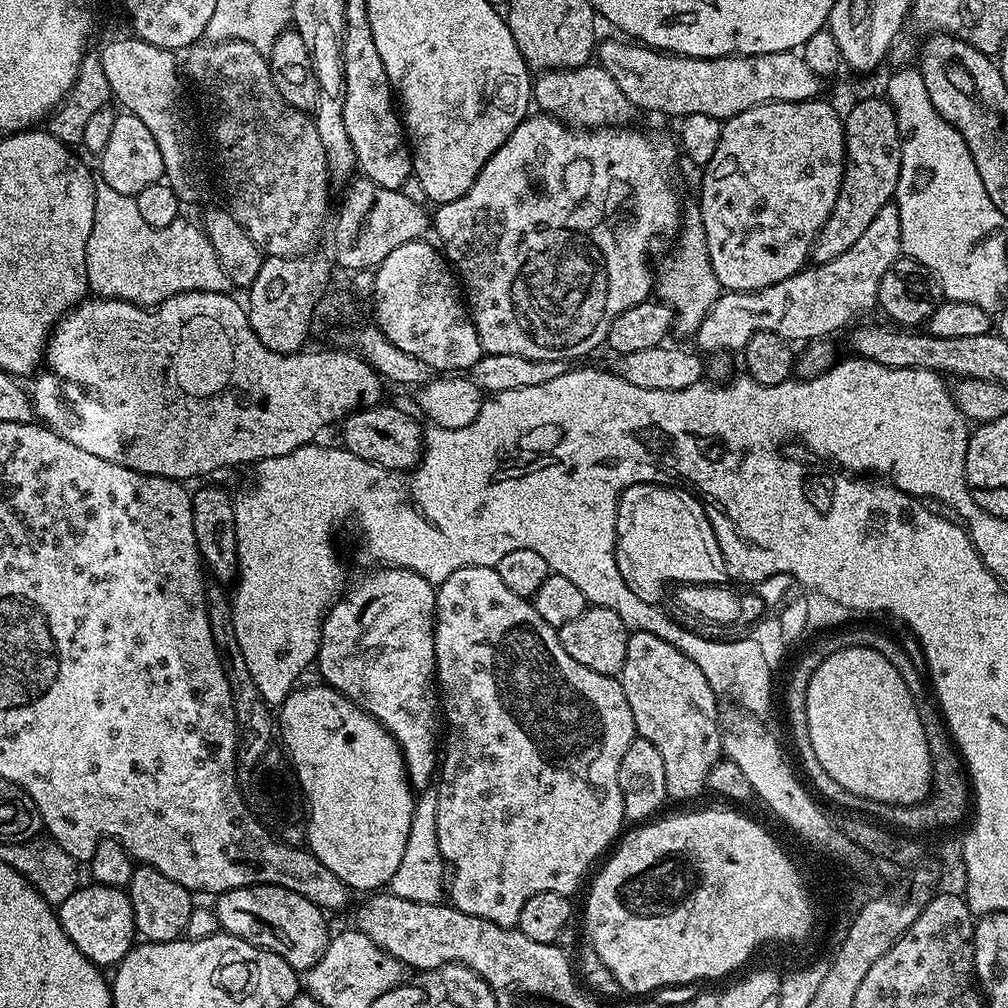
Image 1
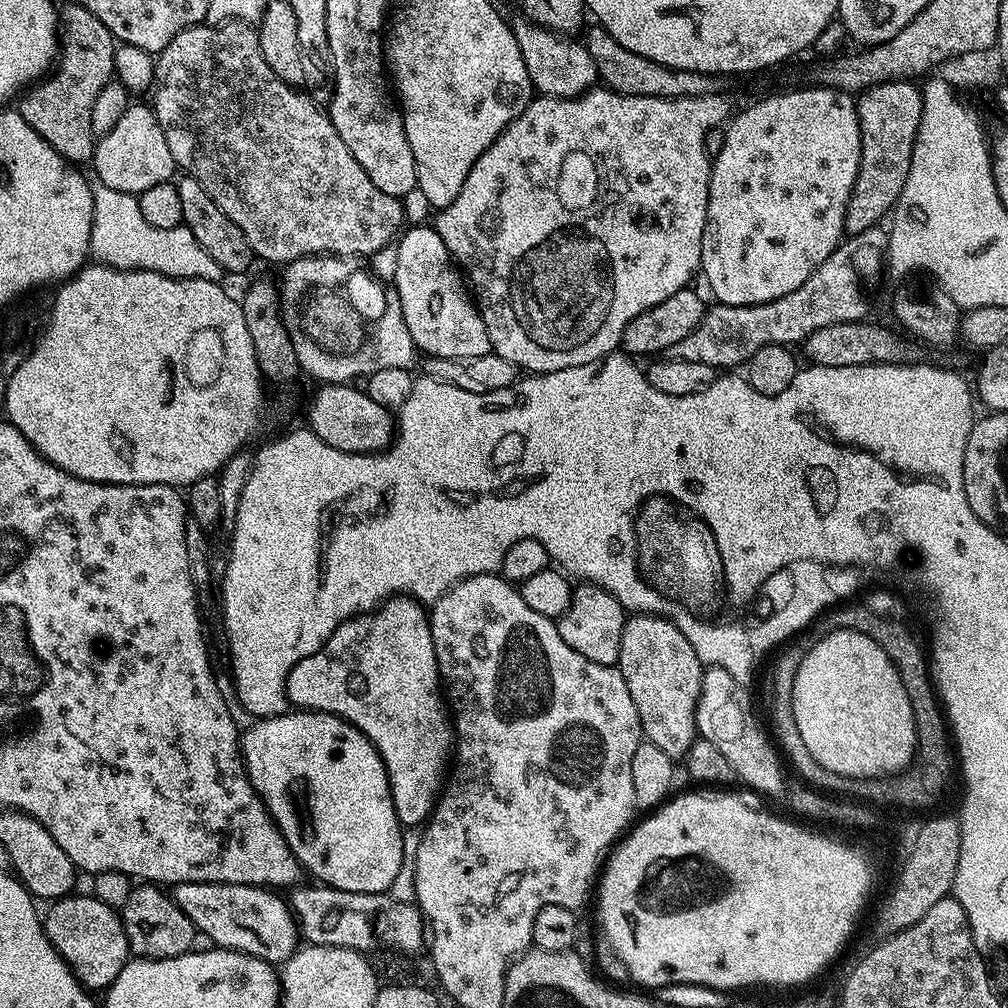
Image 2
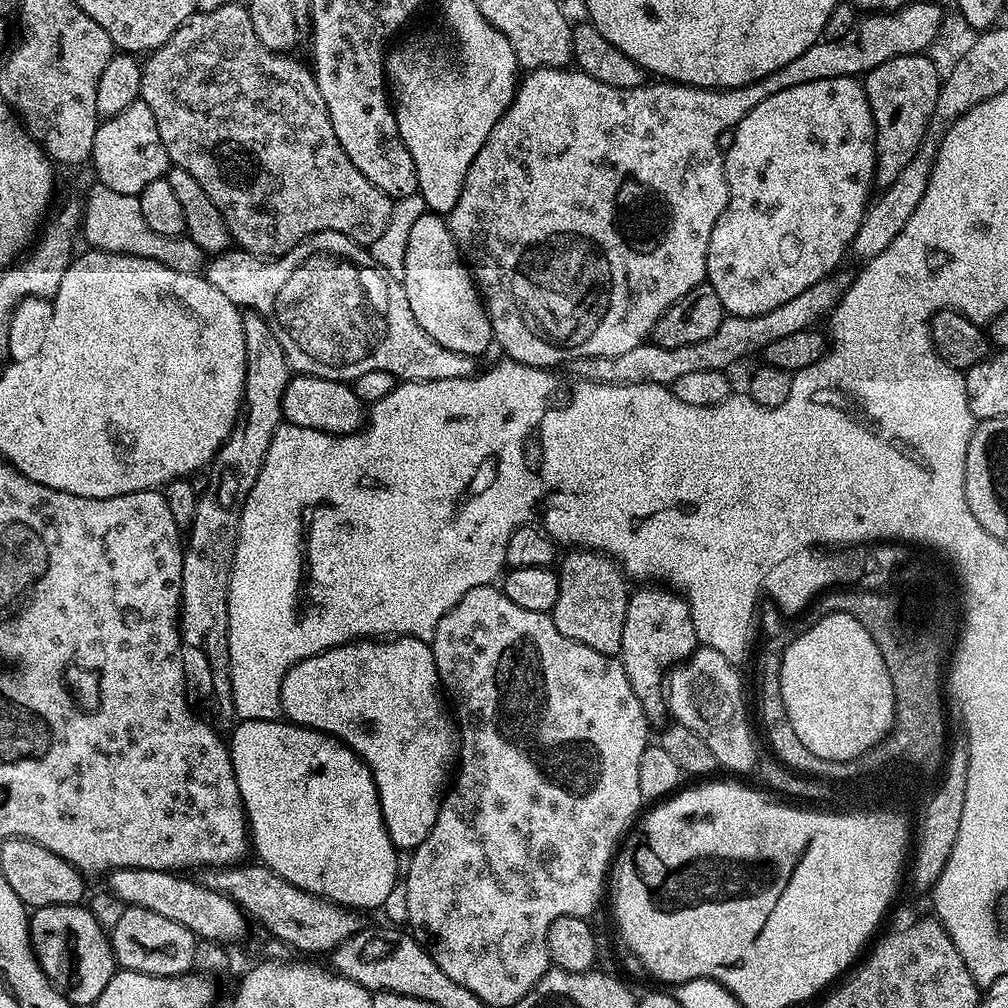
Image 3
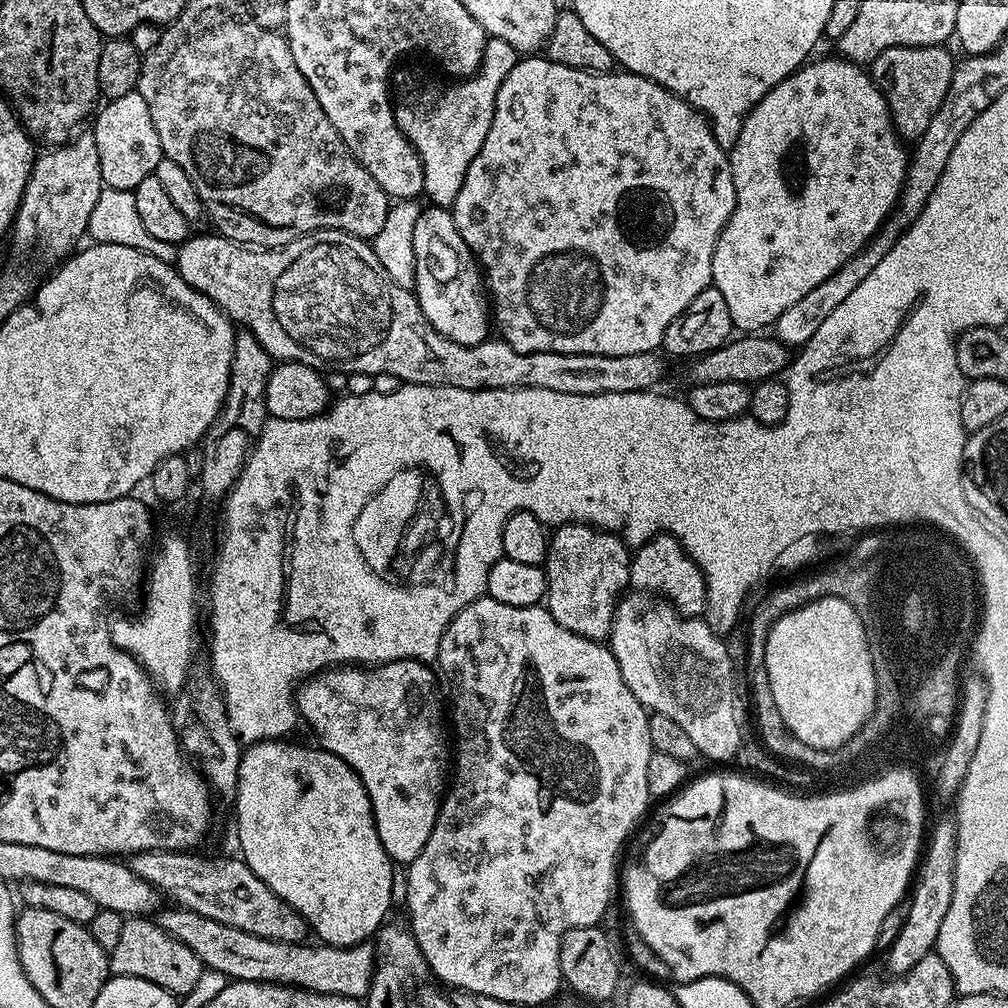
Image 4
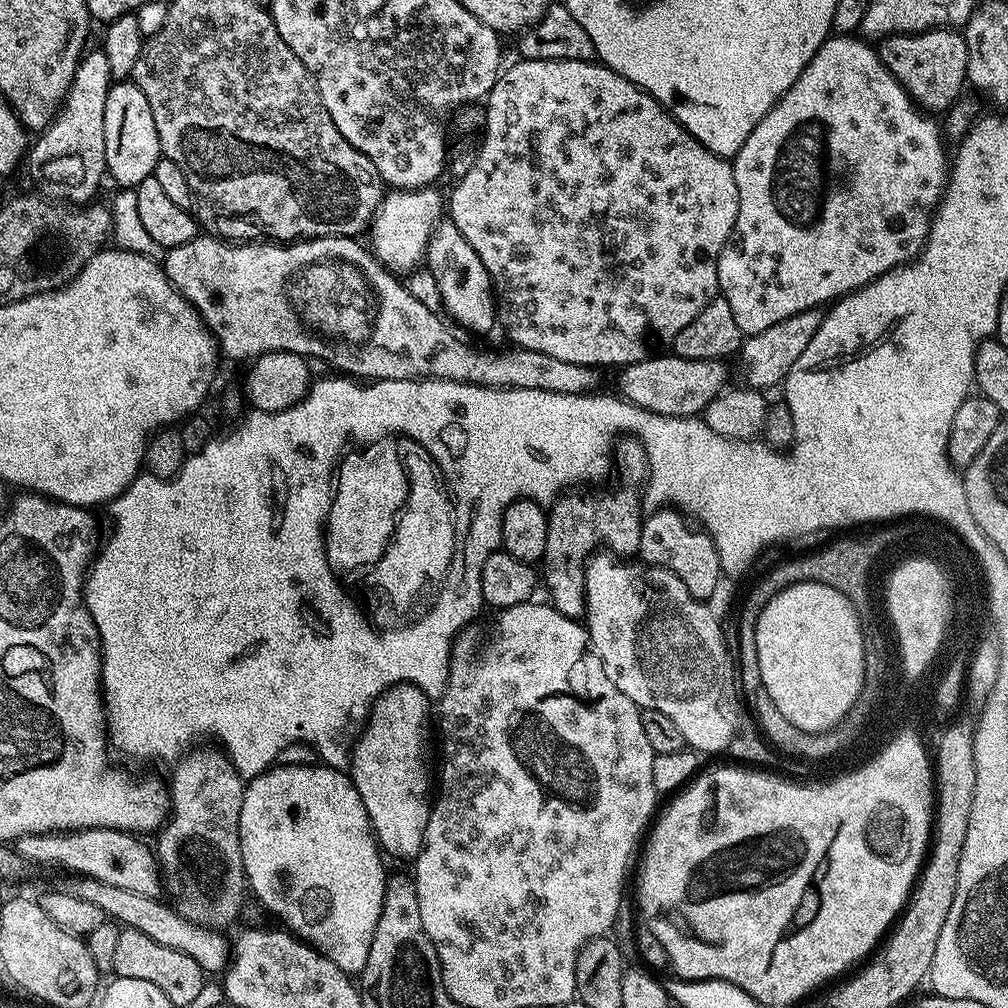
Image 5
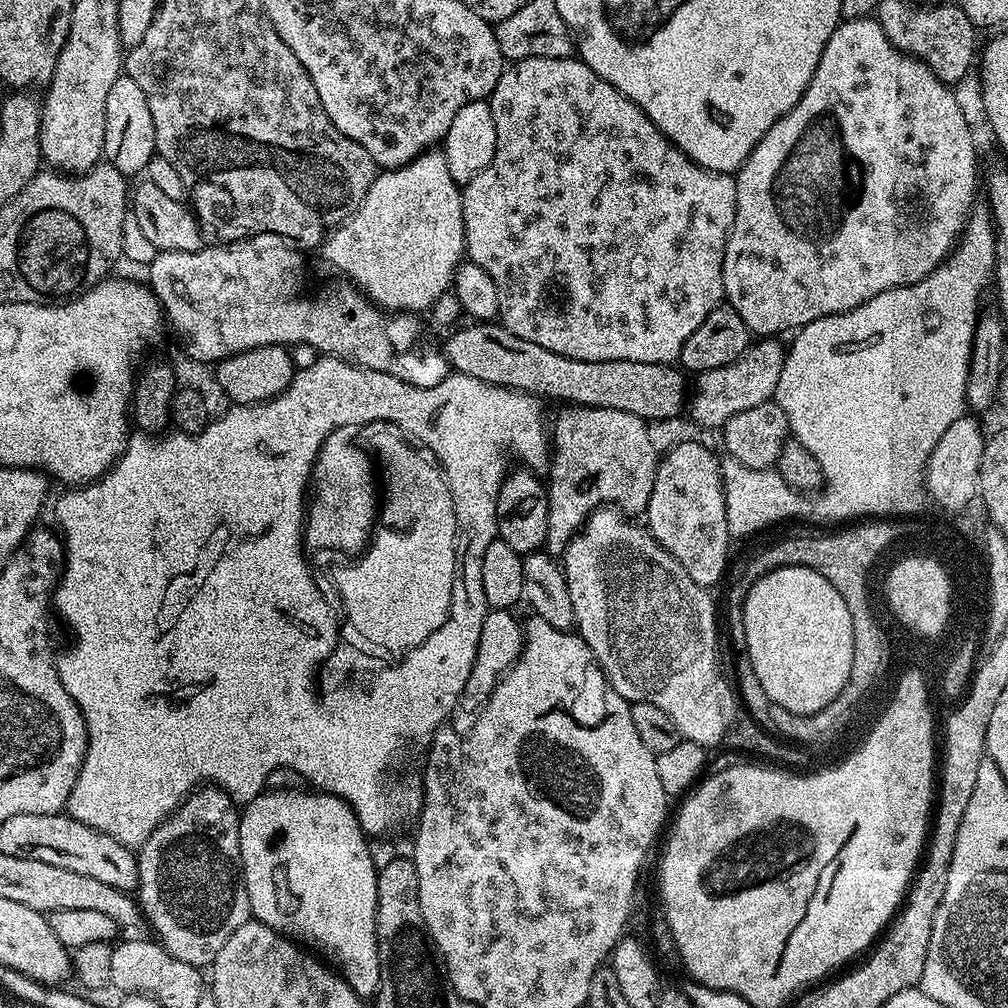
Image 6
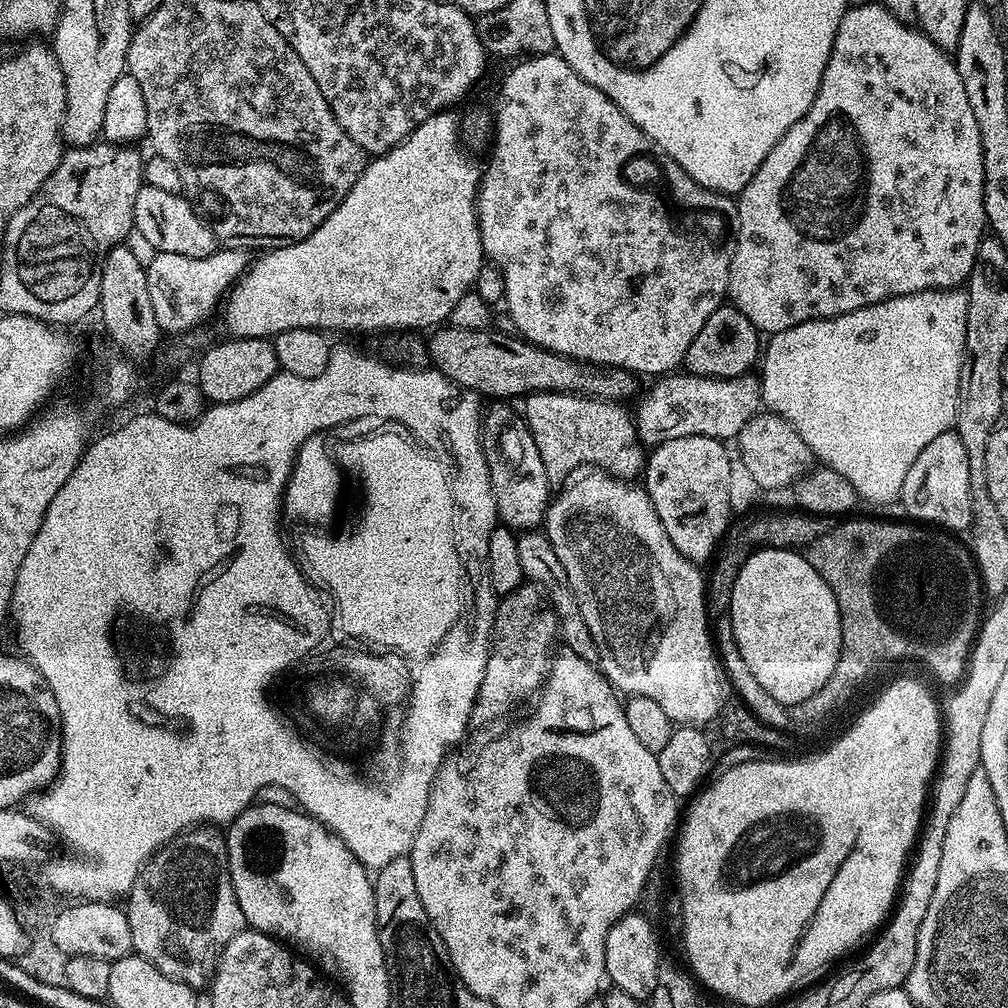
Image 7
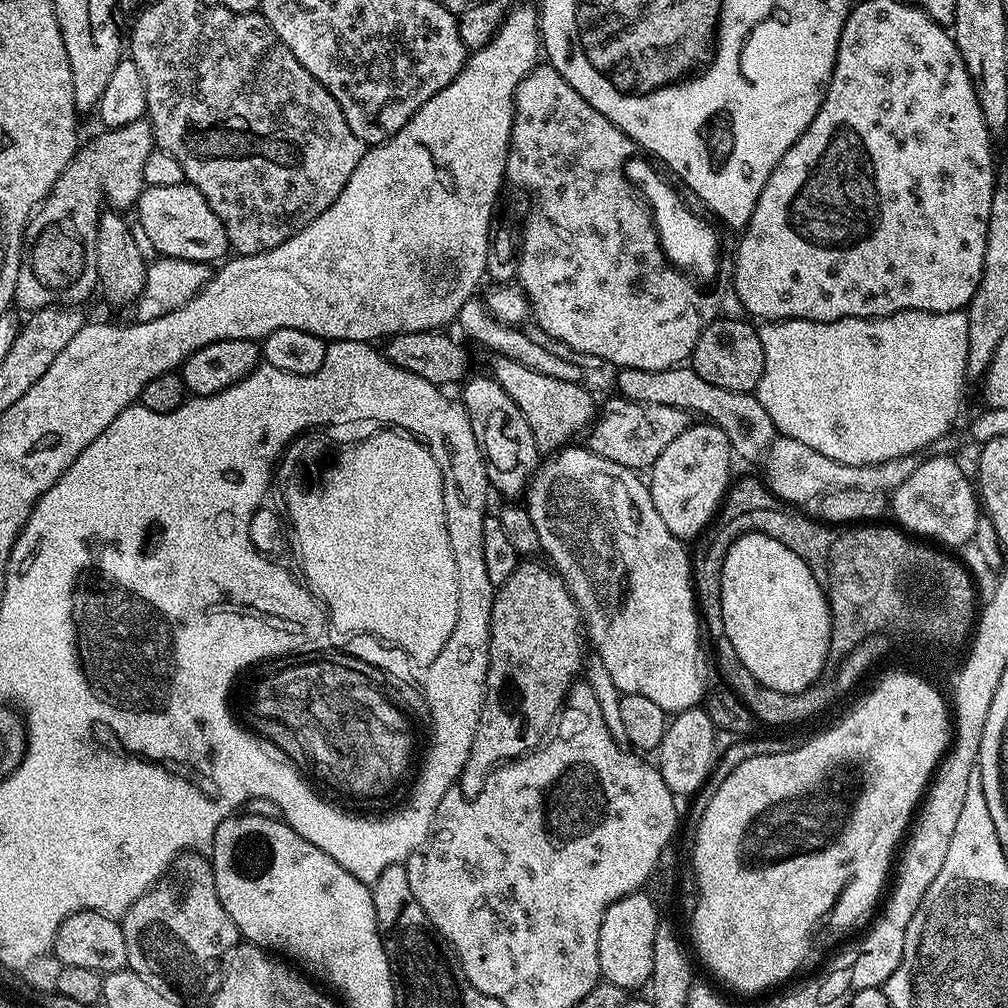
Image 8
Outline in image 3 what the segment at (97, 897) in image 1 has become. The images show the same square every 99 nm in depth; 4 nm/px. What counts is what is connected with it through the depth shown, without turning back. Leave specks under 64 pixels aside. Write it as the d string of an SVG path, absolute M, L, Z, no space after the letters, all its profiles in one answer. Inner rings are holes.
M84 904L42 906L31 913L28 933L32 949L36 951L38 962L51 984L73 1006L95 1005L110 978L116 975L118 965L109 933L98 924L91 907Z

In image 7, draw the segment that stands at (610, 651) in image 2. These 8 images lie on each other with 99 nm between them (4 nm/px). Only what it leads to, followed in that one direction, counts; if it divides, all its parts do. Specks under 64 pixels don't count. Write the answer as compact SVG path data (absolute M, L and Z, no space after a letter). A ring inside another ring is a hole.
M529 392L523 397L522 404L524 421L528 423L534 446L538 446L538 454L542 454L546 474L553 485L563 485L569 479L568 472L582 467L583 464L592 464L588 466L629 482L635 481L643 473L646 448L636 432L633 413L629 409L627 412L623 403L597 400L595 396L576 396L573 392Z

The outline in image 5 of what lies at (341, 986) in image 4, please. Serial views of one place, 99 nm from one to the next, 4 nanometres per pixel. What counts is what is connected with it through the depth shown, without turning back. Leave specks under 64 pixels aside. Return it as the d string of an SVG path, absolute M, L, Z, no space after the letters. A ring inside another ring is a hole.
M69 875L69 879L62 884L63 891L74 898L80 898L85 902L91 902L98 906L98 910L104 912L107 919L125 927L138 930L146 934L146 938L154 938L158 946L170 946L170 950L178 950L182 954L190 954L198 966L206 974L223 973L228 967L230 959L230 940L227 940L223 931L215 928L203 928L194 922L184 920L180 913L169 903L163 904L163 899L150 894L137 894L134 890L122 890L118 886L110 886L110 882L98 882L93 876Z

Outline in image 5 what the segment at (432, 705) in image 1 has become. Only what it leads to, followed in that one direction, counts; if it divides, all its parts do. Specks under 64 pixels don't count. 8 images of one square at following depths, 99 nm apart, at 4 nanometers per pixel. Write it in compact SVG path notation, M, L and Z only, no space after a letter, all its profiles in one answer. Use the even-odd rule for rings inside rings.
M396 684L392 688L387 688L373 703L366 717L366 723L359 729L358 739L350 748L350 775L362 798L362 806L366 806L366 814L372 823L373 832L376 833L377 845L385 857L393 856L396 860L408 860L408 862L415 861L420 855L430 811L428 704L430 698L413 684Z

